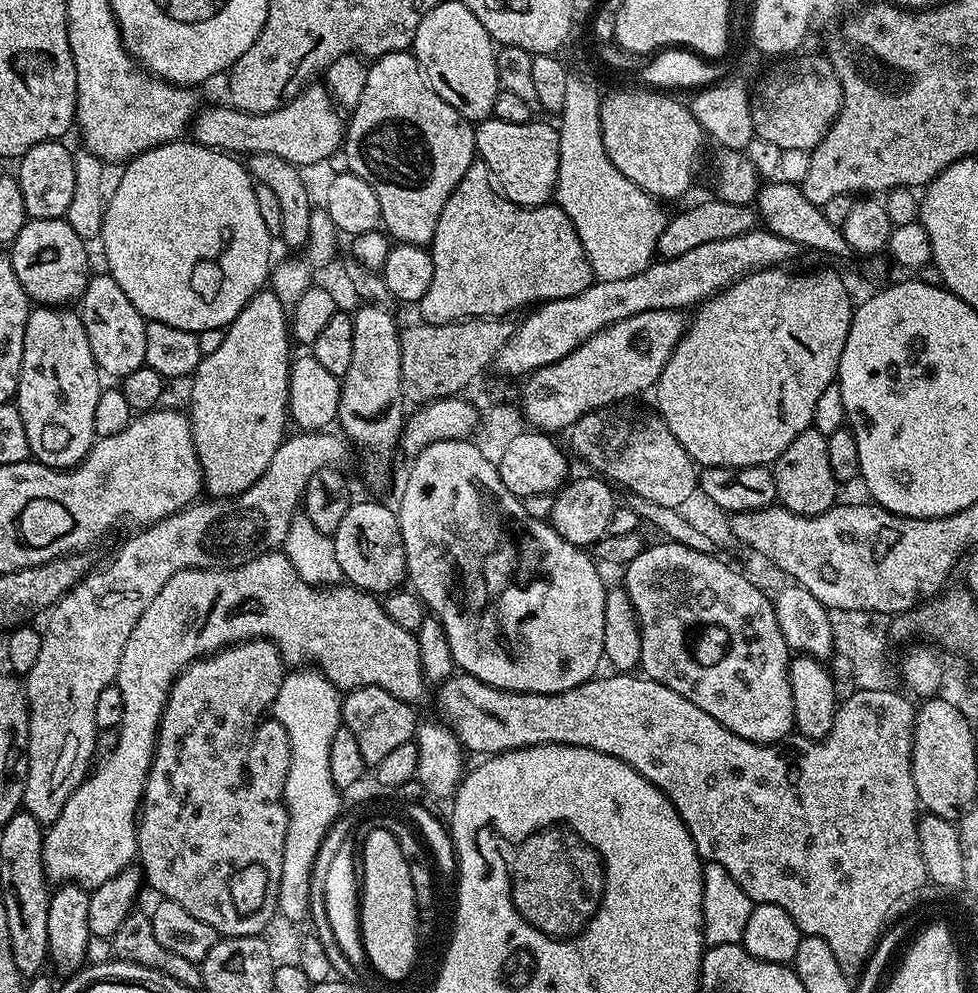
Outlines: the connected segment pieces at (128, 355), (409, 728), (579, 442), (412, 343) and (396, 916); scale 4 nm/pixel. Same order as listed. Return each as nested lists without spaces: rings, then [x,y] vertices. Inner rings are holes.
[[[107,274],[93,275],[84,288],[84,295],[78,301],[80,321],[86,330],[86,338],[90,338],[90,354],[94,354],[96,367],[105,377],[117,376],[123,378],[134,374],[134,370],[145,367],[146,358],[146,321],[138,310],[134,310],[134,302],[126,298],[122,286],[114,282],[114,278]]]
[[[378,686],[354,688],[343,697],[340,706],[342,724],[358,741],[358,750],[362,750],[365,765],[375,766],[397,746],[413,743],[418,719],[416,720],[416,712],[412,708],[415,707],[409,701],[394,698],[390,690],[382,690]]]
[[[597,410],[585,412],[570,429],[572,448],[580,460],[589,464],[595,475],[625,488],[636,496],[641,496],[643,503],[678,508],[683,501],[698,488],[698,465],[686,454],[682,442],[674,438],[670,426],[655,411],[652,412],[616,412],[620,410]]]
[[[473,318],[454,324],[415,322],[400,335],[402,390],[405,401],[423,406],[431,400],[460,396],[473,382],[493,367],[498,350],[512,337],[513,321],[508,318]]]
[[[369,828],[364,836],[364,858],[362,854],[362,895],[359,897],[361,938],[381,970],[399,974],[417,967],[418,933],[412,929],[416,891],[410,878],[410,866],[406,858],[402,858],[402,850],[398,842],[394,842],[394,834],[385,828]]]

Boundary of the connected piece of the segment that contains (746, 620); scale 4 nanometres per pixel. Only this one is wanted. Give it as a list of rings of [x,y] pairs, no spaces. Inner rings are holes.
[[[661,542],[662,544],[649,543],[623,569],[624,581],[622,587],[627,592],[630,602],[636,611],[636,620],[640,624],[642,634],[642,654],[640,655],[640,668],[643,675],[654,682],[662,682],[662,686],[670,686],[674,694],[682,694],[682,698],[690,698],[694,706],[706,710],[710,718],[714,718],[726,730],[738,734],[747,740],[753,740],[755,744],[776,744],[789,731],[794,728],[794,702],[790,698],[790,682],[788,681],[788,665],[790,663],[790,649],[783,640],[782,630],[779,629],[778,619],[775,618],[775,606],[773,601],[760,588],[755,588],[740,572],[735,572],[724,560],[719,560],[719,555],[699,553],[686,545],[673,542]]]

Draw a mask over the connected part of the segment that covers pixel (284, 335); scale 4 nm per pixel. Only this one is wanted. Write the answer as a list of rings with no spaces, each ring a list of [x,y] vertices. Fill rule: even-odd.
[[[263,288],[256,292],[254,298],[246,304],[239,312],[236,319],[225,329],[222,344],[218,349],[214,350],[213,354],[201,357],[199,366],[192,374],[192,394],[188,407],[188,417],[191,422],[192,437],[194,438],[195,452],[198,454],[200,468],[203,471],[204,487],[203,489],[213,499],[228,499],[231,496],[236,496],[242,490],[249,489],[265,473],[266,467],[269,466],[271,458],[277,453],[278,446],[283,443],[288,427],[288,390],[289,390],[289,370],[291,368],[292,353],[288,350],[290,345],[290,332],[288,329],[288,314],[284,304],[278,301],[276,295],[271,292],[271,289]]]

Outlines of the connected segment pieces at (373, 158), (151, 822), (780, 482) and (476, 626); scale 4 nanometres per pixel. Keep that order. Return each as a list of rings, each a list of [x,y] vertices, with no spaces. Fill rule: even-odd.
[[[408,50],[387,52],[371,61],[366,74],[366,90],[362,90],[358,106],[351,109],[342,148],[349,158],[349,171],[370,185],[378,198],[383,231],[393,241],[421,246],[431,245],[442,206],[446,206],[450,194],[458,182],[462,182],[472,161],[477,159],[473,121],[458,114],[450,102],[442,102],[442,98],[434,94],[420,63]]]
[[[241,640],[239,644],[231,644],[210,656],[203,657],[180,671],[172,689],[168,691],[168,701],[160,719],[160,729],[156,735],[156,757],[146,778],[144,799],[140,806],[140,815],[136,826],[136,850],[138,864],[142,869],[143,879],[157,892],[157,897],[178,902],[178,906],[190,910],[194,918],[206,922],[206,926],[214,926],[221,937],[259,936],[272,915],[278,912],[278,890],[282,882],[282,850],[286,846],[286,826],[288,812],[284,809],[284,787],[286,774],[290,770],[290,738],[286,738],[286,730],[276,720],[268,717],[274,698],[282,686],[286,675],[284,659],[271,640]]]
[[[810,427],[798,434],[798,438],[794,438],[794,442],[790,442],[786,450],[782,450],[780,457],[770,467],[779,507],[799,516],[817,516],[830,510],[837,503],[838,481],[834,478],[834,470],[830,470],[828,437],[818,429]]]
[[[467,445],[468,460],[464,460],[464,452],[460,446],[424,446],[419,450],[412,469],[408,472],[408,481],[404,484],[404,497],[400,500],[400,508],[396,517],[402,530],[402,542],[406,546],[407,579],[411,591],[415,592],[423,602],[425,609],[436,616],[446,634],[448,649],[452,655],[452,663],[465,676],[473,676],[498,690],[511,692],[529,692],[530,694],[554,694],[565,692],[579,684],[585,684],[597,675],[596,667],[604,660],[604,611],[606,610],[606,583],[600,577],[601,569],[597,561],[585,549],[566,542],[552,529],[548,520],[530,518],[524,509],[524,501],[516,496],[500,480],[497,464],[482,458],[478,446]]]

